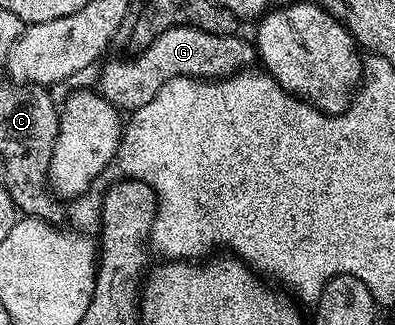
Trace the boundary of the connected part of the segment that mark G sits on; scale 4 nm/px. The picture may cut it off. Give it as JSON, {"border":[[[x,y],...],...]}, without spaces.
{"border":[[[175,26],[159,34],[133,58],[103,63],[98,74],[98,90],[111,106],[121,112],[131,112],[150,104],[154,96],[172,78],[203,78],[223,80],[229,74],[251,67],[257,61],[255,45],[239,33],[211,34],[196,26]]]}

